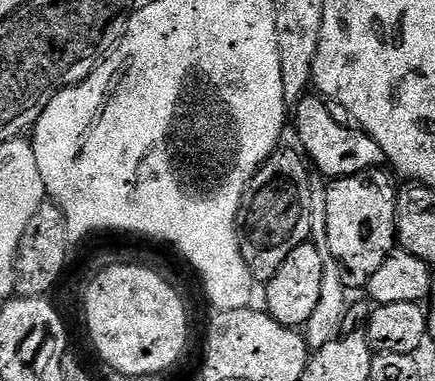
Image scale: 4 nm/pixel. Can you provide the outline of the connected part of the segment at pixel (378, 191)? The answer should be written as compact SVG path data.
M384 168L368 169L350 177L338 177L330 180L325 187L325 244L328 256L336 261L341 271L341 278L345 280L346 290L364 290L369 284L371 275L383 267L383 259L392 253L398 244L397 239L397 198L399 189L393 186L394 178Z

